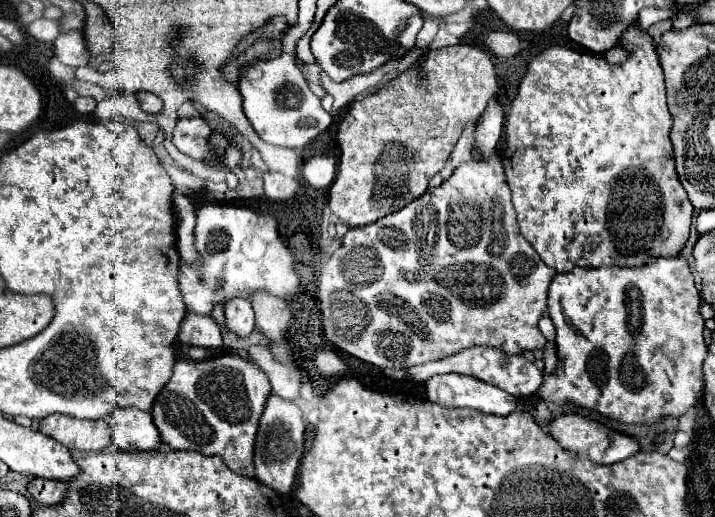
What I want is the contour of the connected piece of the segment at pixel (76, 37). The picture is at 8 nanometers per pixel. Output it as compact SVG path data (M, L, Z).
M78 32L72 34L60 34L54 42L54 52L58 60L66 66L86 66L90 62L90 52L86 48L84 36Z

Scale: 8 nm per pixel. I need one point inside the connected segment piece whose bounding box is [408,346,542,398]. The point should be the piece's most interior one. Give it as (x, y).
(514, 374)

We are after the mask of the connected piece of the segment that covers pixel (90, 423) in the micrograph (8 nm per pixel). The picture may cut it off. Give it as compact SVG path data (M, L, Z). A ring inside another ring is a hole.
M50 414L40 420L40 432L70 450L86 452L104 450L112 438L110 424L106 420L80 420L64 414Z

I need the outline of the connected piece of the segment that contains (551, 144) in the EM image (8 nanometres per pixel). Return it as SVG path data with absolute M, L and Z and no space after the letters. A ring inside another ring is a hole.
M636 24L622 36L622 44L624 46L628 44L632 54L620 66L608 64L602 54L574 52L570 48L546 48L544 52L540 52L528 64L528 70L526 70L522 84L520 84L520 92L516 94L516 98L512 102L510 116L506 122L506 136L508 136L506 148L508 148L508 152L504 150L502 164L506 170L508 186L512 190L512 202L514 202L516 214L518 214L520 232L534 246L538 256L560 274L566 274L566 272L574 270L576 266L584 266L584 268L588 268L588 266L590 268L602 268L602 266L634 268L634 266L650 264L656 258L674 258L682 252L682 248L688 240L688 234L690 234L694 208L692 208L692 204L686 196L686 190L682 188L678 174L676 174L676 168L674 168L674 156L672 156L672 144L670 144L672 116L670 116L668 104L666 104L664 74L660 70L656 48L652 44L652 38L648 34L642 34ZM522 108L526 108L526 112L538 112L538 120L522 120ZM542 112L550 112L550 128L542 128ZM550 148L554 148L554 172L550 172Z

